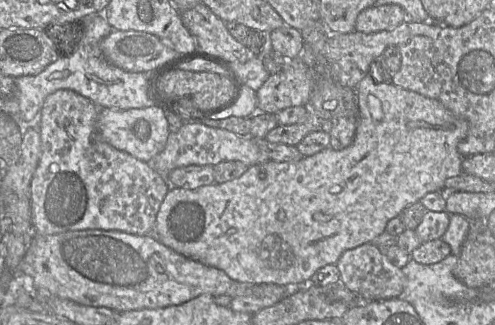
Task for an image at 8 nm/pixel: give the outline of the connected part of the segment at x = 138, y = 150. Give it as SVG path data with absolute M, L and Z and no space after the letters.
M154 104L139 109L100 109L96 124L96 134L114 148L126 152L134 158L149 163L165 147L170 134L165 110Z

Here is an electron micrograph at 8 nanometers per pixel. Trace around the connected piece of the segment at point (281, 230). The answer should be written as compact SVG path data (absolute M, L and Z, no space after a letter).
M367 74L355 88L358 97L358 124L353 143L342 150L331 147L312 156L302 157L298 161L279 162L268 160L250 166L239 178L220 183L210 184L195 190L170 188L156 216L155 237L166 247L176 253L199 262L203 265L222 270L234 281L258 284L279 284L290 288L302 287L310 282L313 274L320 268L337 264L340 256L349 249L370 243L386 230L388 222L400 215L405 208L419 202L432 191L443 190L446 181L462 174L463 157L458 152L458 144L467 136L469 123L450 110L438 100L428 98L417 92L389 83L377 83Z

